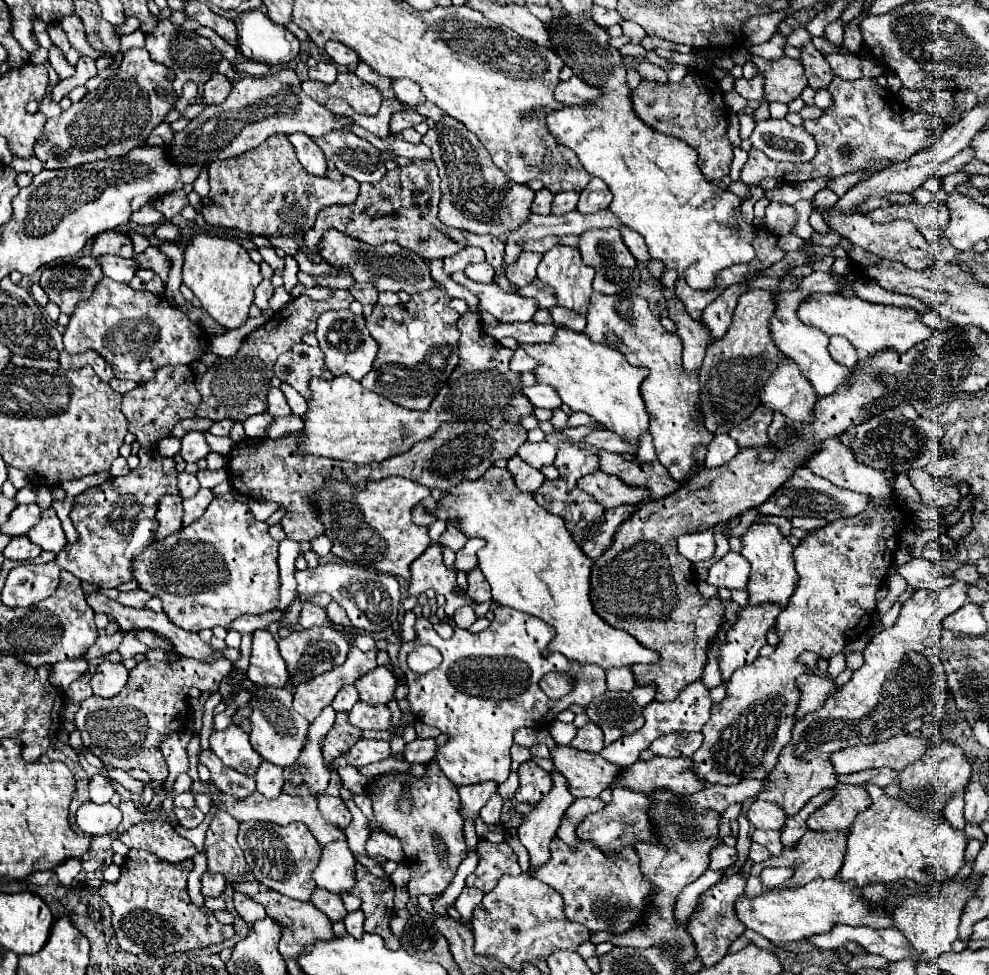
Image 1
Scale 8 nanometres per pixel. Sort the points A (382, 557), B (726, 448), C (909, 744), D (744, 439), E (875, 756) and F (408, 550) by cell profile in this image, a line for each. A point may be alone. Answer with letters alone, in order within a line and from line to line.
A F
B
C E
D

